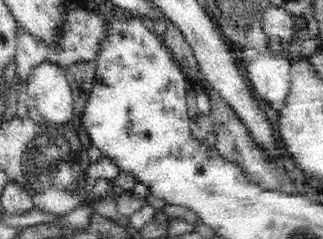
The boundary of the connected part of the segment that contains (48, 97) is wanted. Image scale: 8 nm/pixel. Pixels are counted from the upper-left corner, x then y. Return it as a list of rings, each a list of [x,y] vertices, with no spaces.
[[[45,61],[29,74],[29,103],[37,108],[48,128],[65,125],[73,116],[74,98],[66,70],[67,67]]]

